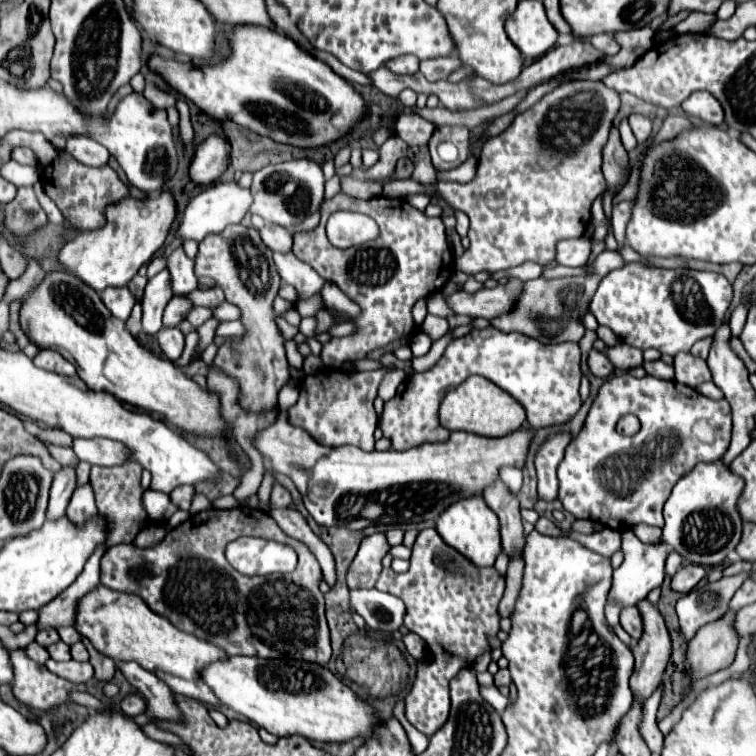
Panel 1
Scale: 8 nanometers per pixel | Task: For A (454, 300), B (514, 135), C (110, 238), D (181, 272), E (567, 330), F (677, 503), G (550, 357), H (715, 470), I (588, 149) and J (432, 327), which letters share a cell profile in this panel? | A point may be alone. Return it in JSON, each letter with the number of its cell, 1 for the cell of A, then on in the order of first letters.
{"A":1,"B":2,"C":3,"D":4,"E":5,"F":6,"G":7,"H":6,"I":2,"J":8}

